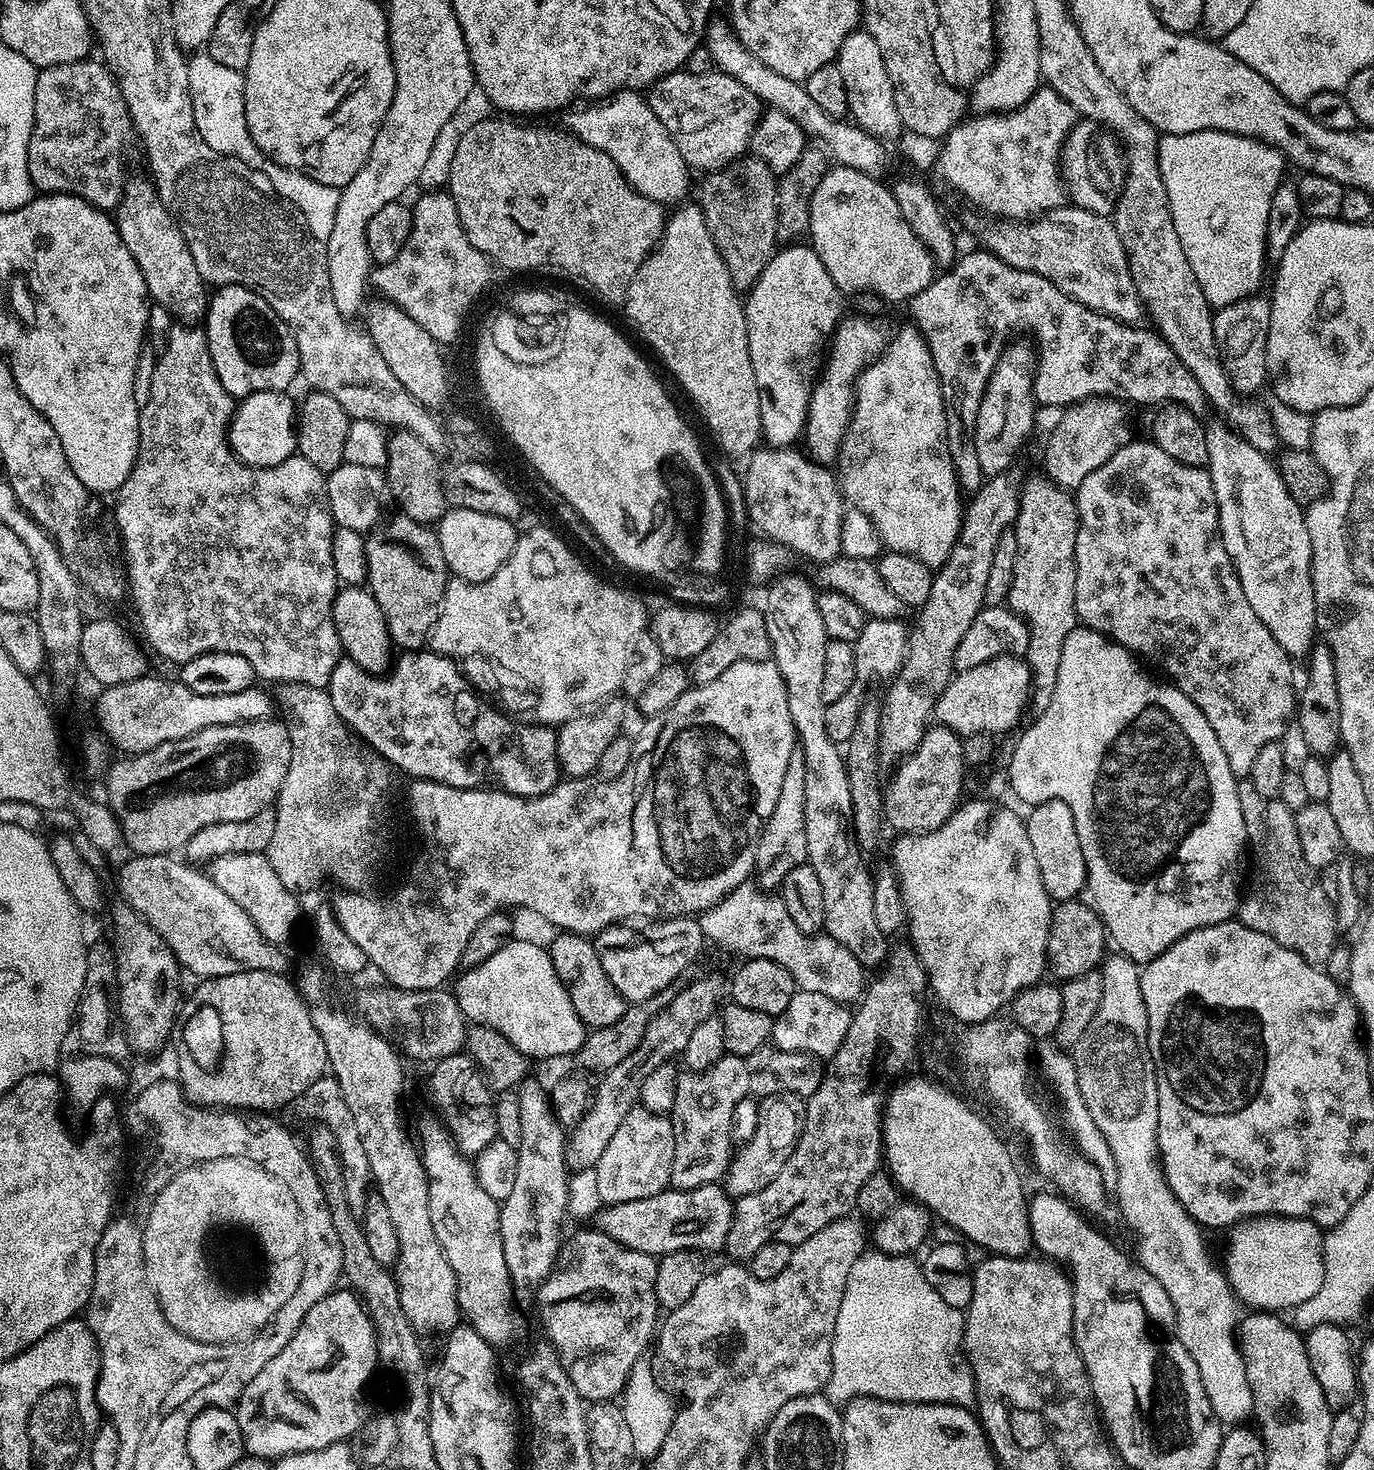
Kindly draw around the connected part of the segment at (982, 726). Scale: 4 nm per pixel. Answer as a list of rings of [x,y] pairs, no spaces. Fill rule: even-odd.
[[[1000,656],[980,666],[957,671],[934,706],[933,719],[937,725],[954,730],[962,738],[983,732],[1000,734],[1021,727],[1020,719],[1024,711],[1029,711],[1031,695],[1032,669],[1021,657]]]

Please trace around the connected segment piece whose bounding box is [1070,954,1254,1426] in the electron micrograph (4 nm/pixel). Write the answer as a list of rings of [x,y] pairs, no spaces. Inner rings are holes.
[[[1123,954],[1115,955],[1109,955],[1099,969],[1102,998],[1098,1002],[1098,1014],[1090,1018],[1082,1038],[1078,1038],[1078,1042],[1070,1049],[1076,1067],[1077,1090],[1090,1118],[1094,1120],[1094,1126],[1102,1132],[1110,1148],[1115,1164],[1116,1204],[1129,1230],[1136,1232],[1135,1259],[1158,1281],[1162,1290],[1166,1290],[1176,1315],[1174,1335],[1182,1342],[1182,1346],[1186,1346],[1186,1354],[1194,1358],[1194,1366],[1198,1366],[1198,1374],[1202,1374],[1202,1390],[1206,1390],[1206,1398],[1217,1420],[1224,1426],[1244,1426],[1253,1419],[1254,1398],[1246,1378],[1244,1355],[1240,1353],[1238,1343],[1238,1301],[1232,1295],[1228,1277],[1224,1275],[1221,1265],[1212,1261],[1204,1245],[1205,1233],[1201,1225],[1184,1209],[1182,1202],[1178,1202],[1174,1190],[1170,1190],[1166,1182],[1164,1169],[1160,1167],[1160,1147],[1156,1141],[1158,1082],[1156,1067],[1148,1053],[1148,1019],[1140,985],[1141,969],[1135,960],[1129,960]]]

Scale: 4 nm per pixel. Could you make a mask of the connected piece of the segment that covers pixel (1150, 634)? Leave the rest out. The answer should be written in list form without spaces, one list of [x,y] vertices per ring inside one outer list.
[[[1132,438],[1108,462],[1086,475],[1082,484],[1075,489],[1074,499],[1080,519],[1076,539],[1076,614],[1079,623],[1121,644],[1145,661],[1160,660],[1160,668],[1165,672],[1163,675],[1178,690],[1182,690],[1182,694],[1186,694],[1186,698],[1190,698],[1190,702],[1194,702],[1194,706],[1198,706],[1202,714],[1206,714],[1206,722],[1210,722],[1210,730],[1218,734],[1218,746],[1222,746],[1222,754],[1226,754],[1232,773],[1237,778],[1247,778],[1262,746],[1277,743],[1294,719],[1298,688],[1297,685],[1292,685],[1293,658],[1275,641],[1273,634],[1262,624],[1262,619],[1254,614],[1253,607],[1243,594],[1234,562],[1220,537],[1218,502],[1215,500],[1214,485],[1207,467],[1186,466],[1178,462],[1178,458],[1170,458],[1170,454],[1166,454],[1162,446],[1152,443],[1151,439]]]

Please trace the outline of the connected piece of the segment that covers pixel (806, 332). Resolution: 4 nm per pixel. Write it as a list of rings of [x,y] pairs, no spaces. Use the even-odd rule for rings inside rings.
[[[792,242],[773,252],[756,285],[748,289],[744,304],[750,362],[760,387],[760,434],[763,443],[774,448],[787,448],[803,437],[804,423],[808,420],[808,403],[822,364],[819,352],[823,353],[829,347],[832,334],[842,319],[840,287],[830,274],[826,274],[822,258],[818,258],[807,243],[802,243]]]

